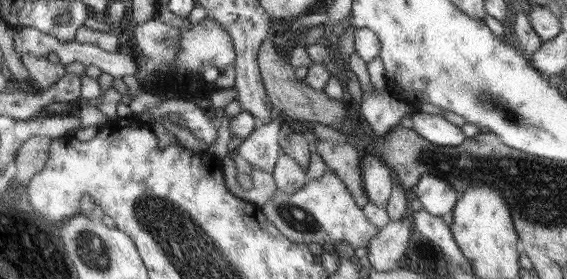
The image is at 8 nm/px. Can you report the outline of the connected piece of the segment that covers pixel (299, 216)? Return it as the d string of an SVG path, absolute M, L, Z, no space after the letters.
M329 170L317 180L308 179L304 189L291 195L283 195L277 190L273 200L269 200L260 208L281 234L291 242L336 245L345 240L354 249L365 248L371 239L377 237L380 230L369 222L362 208L353 201L351 193L347 191L341 179Z

